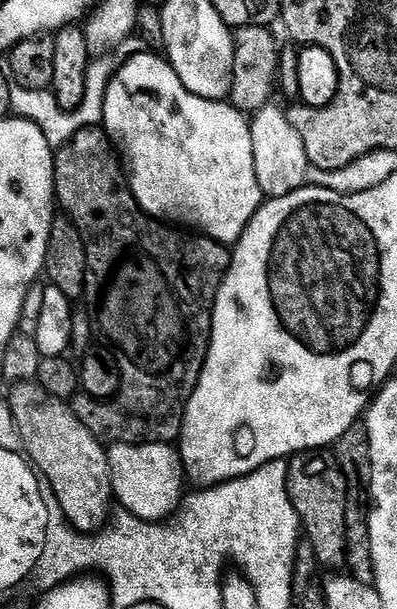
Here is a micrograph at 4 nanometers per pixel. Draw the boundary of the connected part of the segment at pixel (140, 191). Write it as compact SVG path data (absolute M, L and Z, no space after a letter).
M151 50L143 51L147 52L139 52L116 67L107 87L101 117L102 127L125 165L125 183L135 203L148 216L175 226L186 226L220 245L234 245L265 200L251 167L251 125L248 117L242 112L235 116L235 140L231 140L227 124L223 124L223 120L231 120L231 116L227 116L223 108L215 108L215 100L206 100L185 90L162 55Z

